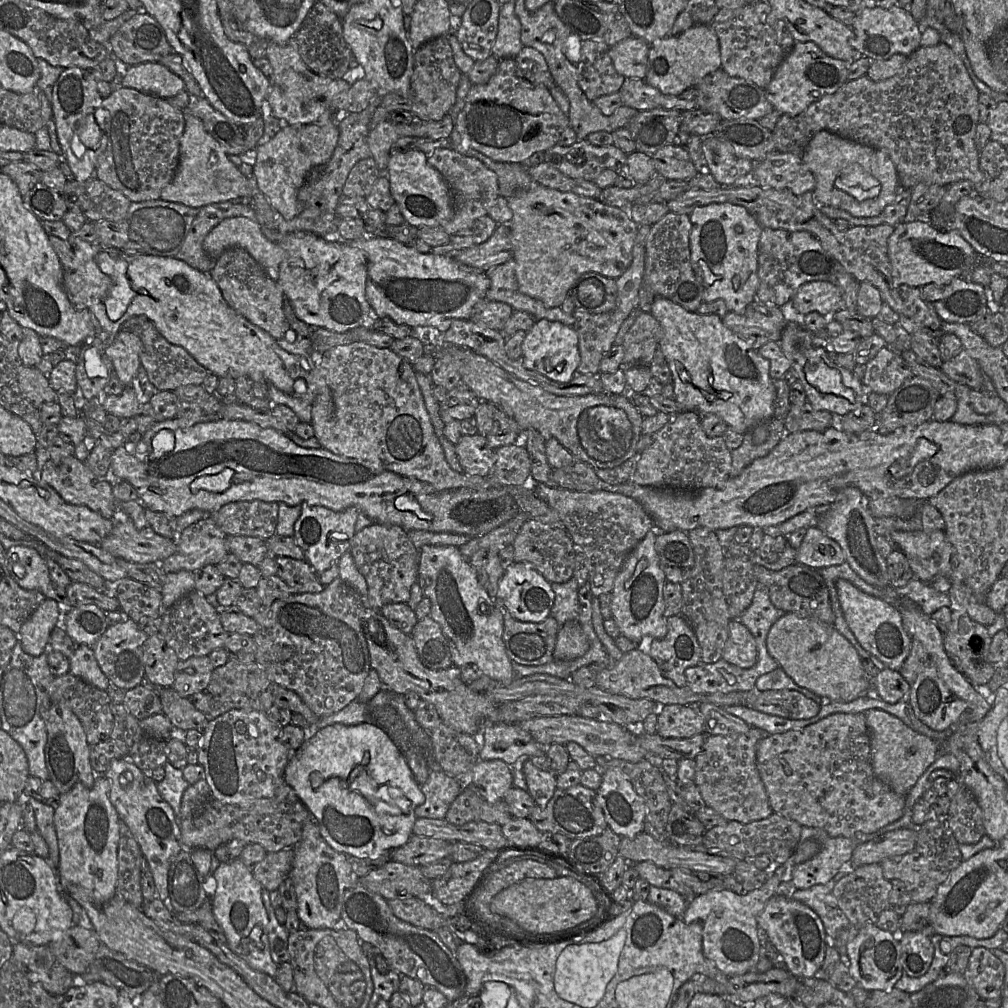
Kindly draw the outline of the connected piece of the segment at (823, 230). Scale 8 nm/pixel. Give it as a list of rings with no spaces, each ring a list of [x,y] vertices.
[[[744,182],[733,187],[720,187],[713,190],[691,189],[674,200],[666,203],[667,208],[674,213],[690,215],[694,209],[712,203],[730,203],[746,208],[749,213],[758,221],[763,228],[782,229],[787,231],[806,231],[816,237],[825,251],[834,257],[844,269],[859,282],[869,282],[880,292],[884,303],[888,304],[899,316],[898,326],[908,334],[925,333],[927,335],[938,335],[938,338],[945,334],[940,333],[943,321],[935,312],[933,307],[923,298],[921,287],[912,287],[899,283],[893,276],[892,266],[889,258],[888,240],[893,234],[895,226],[883,223],[877,226],[850,226],[849,229],[841,231],[837,229],[834,221],[827,217],[821,206],[815,201],[812,192],[802,195],[795,195],[789,190],[778,190],[762,187],[751,182]]]

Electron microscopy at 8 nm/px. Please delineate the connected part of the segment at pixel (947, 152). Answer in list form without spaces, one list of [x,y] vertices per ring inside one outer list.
[[[940,42],[937,45],[922,47],[920,46],[908,58],[904,67],[899,73],[893,77],[883,81],[873,81],[867,76],[855,80],[847,80],[836,92],[822,97],[819,101],[811,104],[805,111],[796,117],[787,114],[782,114],[778,120],[773,136],[776,144],[776,150],[779,152],[793,153],[801,156],[813,137],[820,131],[829,131],[842,138],[867,145],[876,149],[880,149],[887,153],[895,164],[899,176],[900,183],[907,190],[912,189],[919,183],[937,184],[948,186],[959,180],[971,181],[974,185],[976,192],[985,192],[990,184],[991,178],[981,169],[979,164],[980,151],[978,150],[975,142],[976,128],[979,121],[979,94],[980,91],[971,80],[965,65],[956,53],[945,43]]]

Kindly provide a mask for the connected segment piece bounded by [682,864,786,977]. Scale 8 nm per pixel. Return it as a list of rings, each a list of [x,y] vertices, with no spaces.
[[[773,865],[766,872],[767,879],[760,888],[746,895],[729,891],[709,891],[687,901],[682,915],[683,921],[687,924],[701,925],[704,957],[728,977],[756,971],[762,955],[757,919],[766,903],[777,895],[779,883],[786,872],[785,865]]]

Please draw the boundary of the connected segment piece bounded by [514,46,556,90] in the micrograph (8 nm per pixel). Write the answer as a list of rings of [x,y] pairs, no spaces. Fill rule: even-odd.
[[[524,46],[514,59],[518,75],[523,79],[549,90],[556,86],[545,57],[538,50]]]

